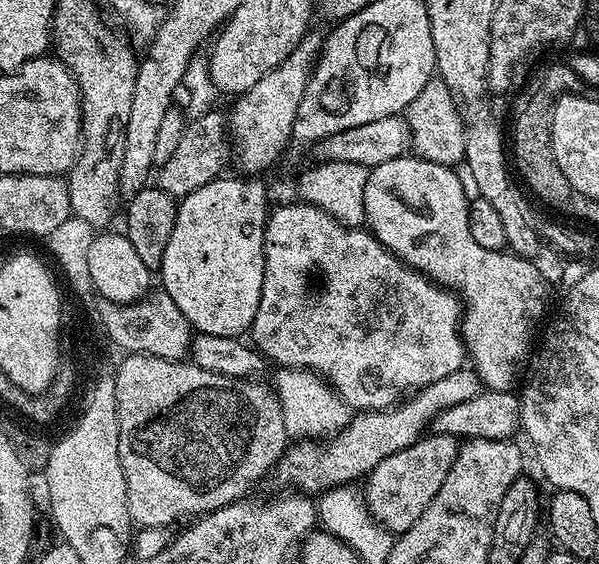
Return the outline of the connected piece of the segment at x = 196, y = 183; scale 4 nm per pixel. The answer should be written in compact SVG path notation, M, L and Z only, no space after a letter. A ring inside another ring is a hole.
M203 111L196 121L190 120L184 127L184 134L177 146L177 151L169 158L169 163L158 166L158 188L167 192L170 197L182 199L188 197L197 187L205 187L205 183L216 181L224 176L223 169L233 157L233 145L229 140L229 121L216 111Z

